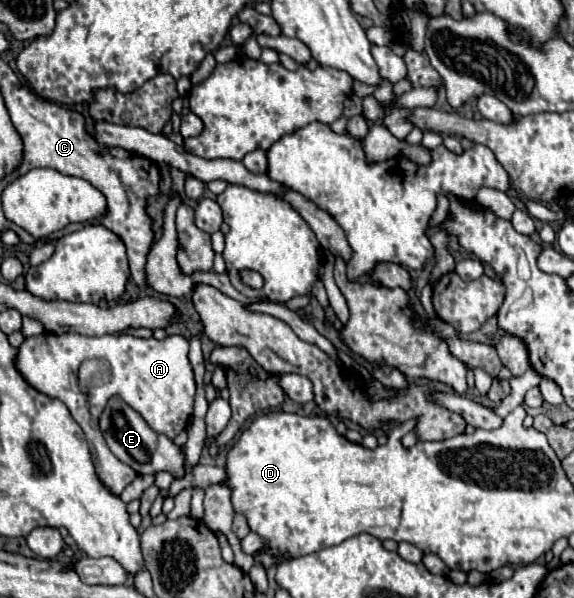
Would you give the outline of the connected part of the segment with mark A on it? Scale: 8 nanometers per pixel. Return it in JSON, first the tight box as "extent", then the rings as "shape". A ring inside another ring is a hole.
{"extent":[16,334,194,494],"shape":[[[40,334],[24,338],[20,346],[20,354],[16,360],[18,370],[26,378],[30,386],[36,390],[58,398],[68,404],[72,418],[80,424],[88,438],[90,452],[94,454],[94,466],[102,484],[112,492],[120,494],[138,474],[124,466],[110,450],[99,428],[99,418],[110,400],[110,396],[126,398],[126,404],[142,414],[142,418],[150,424],[152,430],[174,438],[184,430],[192,416],[194,406],[194,372],[188,362],[188,340],[182,336],[168,336],[164,340],[144,340],[128,334],[116,336],[80,336],[80,334]],[[86,358],[106,360],[112,368],[112,380],[104,386],[94,388],[94,418],[88,406],[90,390],[82,390],[78,386],[78,366]]]}

